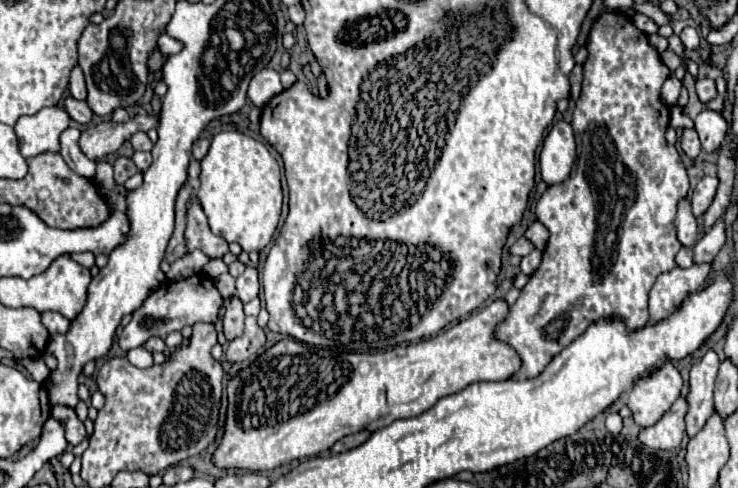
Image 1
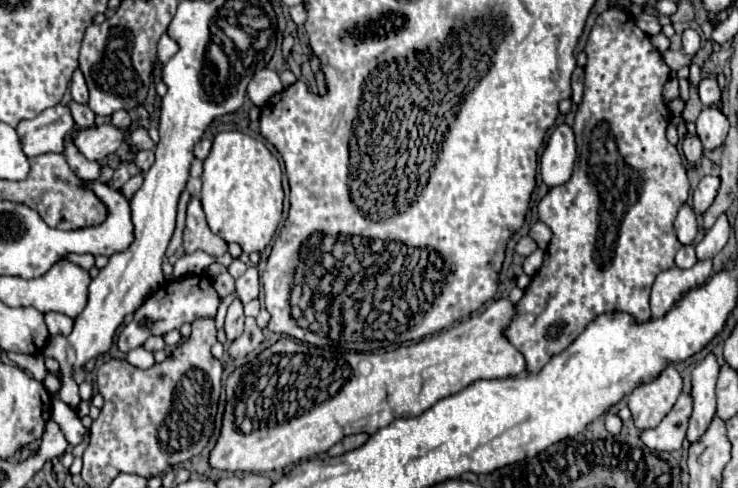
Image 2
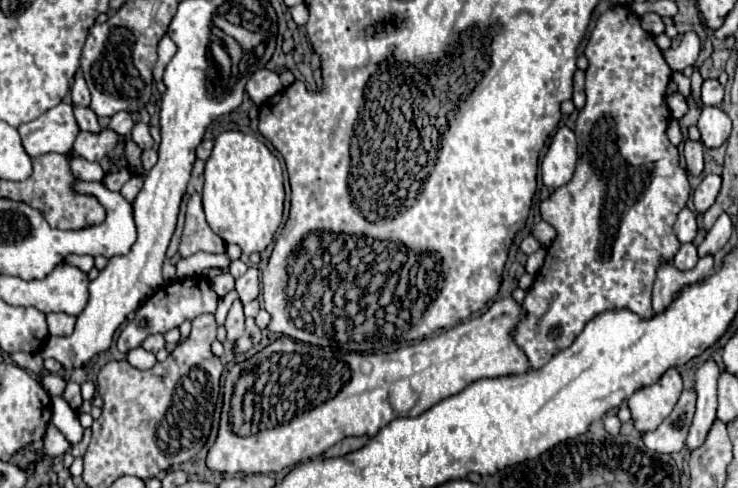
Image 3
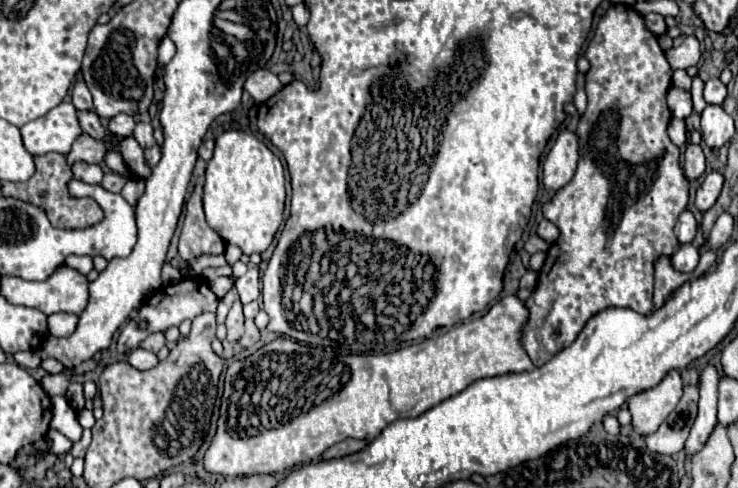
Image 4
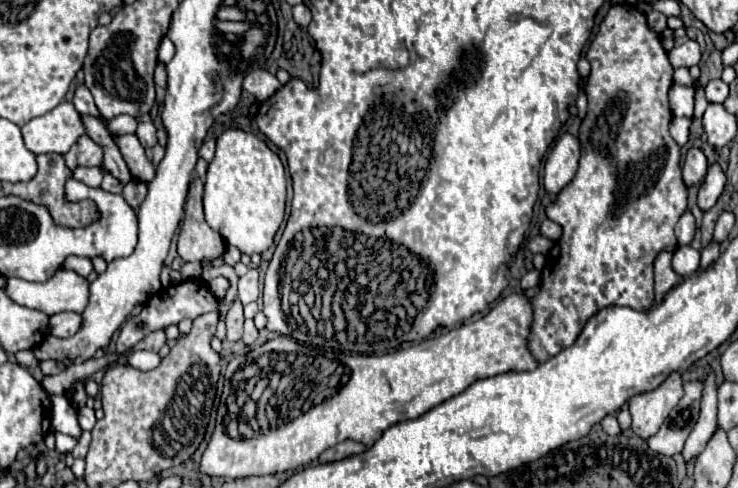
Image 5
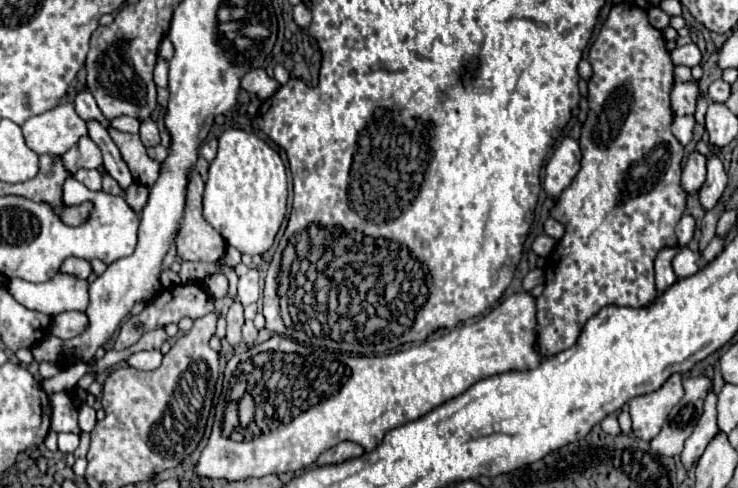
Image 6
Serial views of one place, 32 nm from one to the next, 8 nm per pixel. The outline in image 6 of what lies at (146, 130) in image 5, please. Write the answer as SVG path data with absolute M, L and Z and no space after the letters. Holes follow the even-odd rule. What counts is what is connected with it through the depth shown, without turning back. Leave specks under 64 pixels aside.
M146 120L140 124L140 140L146 148L160 144L160 136L158 136L158 128L152 120Z

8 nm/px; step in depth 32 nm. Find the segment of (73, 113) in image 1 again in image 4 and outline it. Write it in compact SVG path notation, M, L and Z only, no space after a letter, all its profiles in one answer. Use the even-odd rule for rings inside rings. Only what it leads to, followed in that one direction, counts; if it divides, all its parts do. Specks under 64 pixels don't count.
M78 110L76 114L78 114L80 128L82 128L86 134L90 134L90 136L96 136L96 138L104 136L106 128L100 124L100 118L96 116L96 112L90 112L90 110Z

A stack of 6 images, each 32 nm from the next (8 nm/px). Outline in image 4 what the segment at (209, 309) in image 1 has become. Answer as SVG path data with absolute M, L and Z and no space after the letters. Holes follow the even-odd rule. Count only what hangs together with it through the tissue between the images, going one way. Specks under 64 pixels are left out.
M194 276L194 278L182 278L176 284L164 286L160 288L148 302L142 304L142 308L138 310L136 318L132 318L130 322L126 322L120 330L118 336L118 352L130 352L134 350L146 336L154 334L154 332L166 332L172 326L180 326L182 320L194 320L198 314L202 312L216 312L216 304L218 304L218 296L210 290L208 282L202 276Z

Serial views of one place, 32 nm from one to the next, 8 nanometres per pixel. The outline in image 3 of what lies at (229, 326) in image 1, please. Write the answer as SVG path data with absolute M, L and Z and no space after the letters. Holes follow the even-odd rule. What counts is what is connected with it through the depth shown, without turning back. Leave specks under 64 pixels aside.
M234 300L234 304L230 306L224 326L226 326L226 332L228 332L228 342L234 342L244 334L244 312L242 312L240 300Z

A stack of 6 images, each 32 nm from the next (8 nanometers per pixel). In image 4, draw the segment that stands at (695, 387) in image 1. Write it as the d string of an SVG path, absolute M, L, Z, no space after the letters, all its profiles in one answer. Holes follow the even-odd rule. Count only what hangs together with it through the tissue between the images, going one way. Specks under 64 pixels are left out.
M708 364L700 370L700 378L698 378L698 392L700 392L700 400L698 400L698 416L694 420L694 426L690 430L690 436L686 440L686 454L698 452L704 446L704 440L708 440L712 428L716 426L717 405L718 405L718 370L716 366Z

